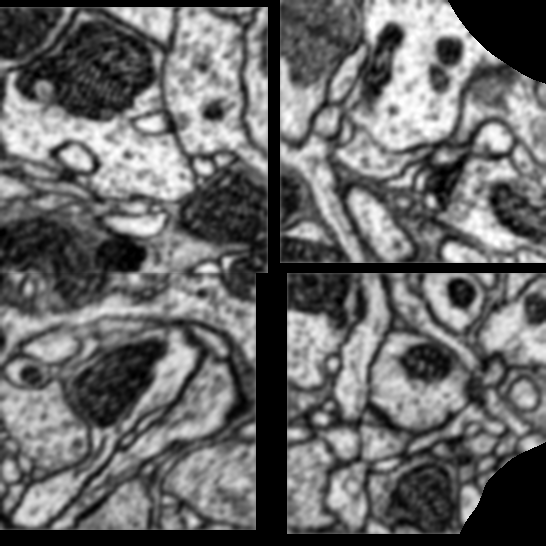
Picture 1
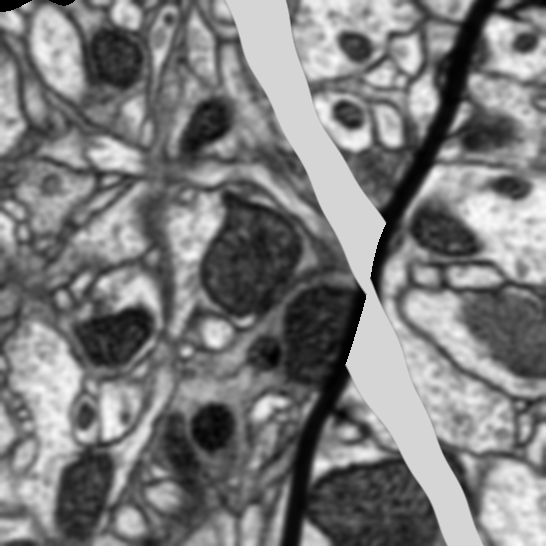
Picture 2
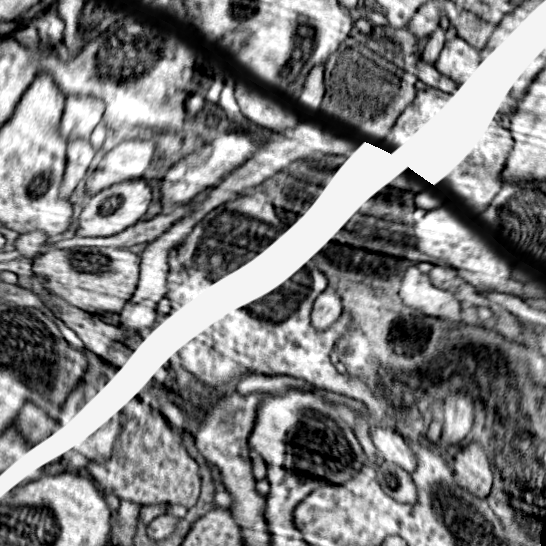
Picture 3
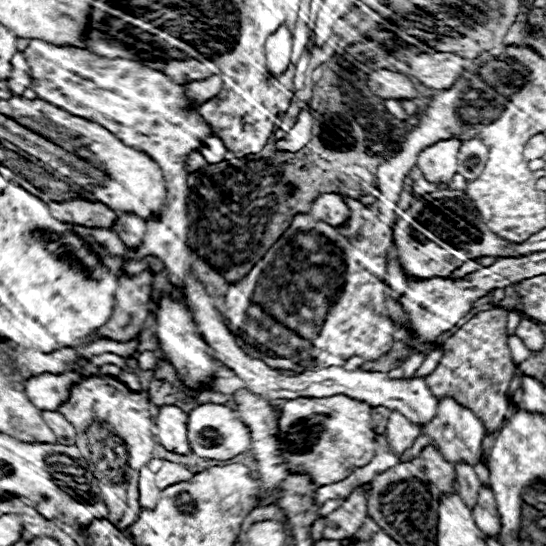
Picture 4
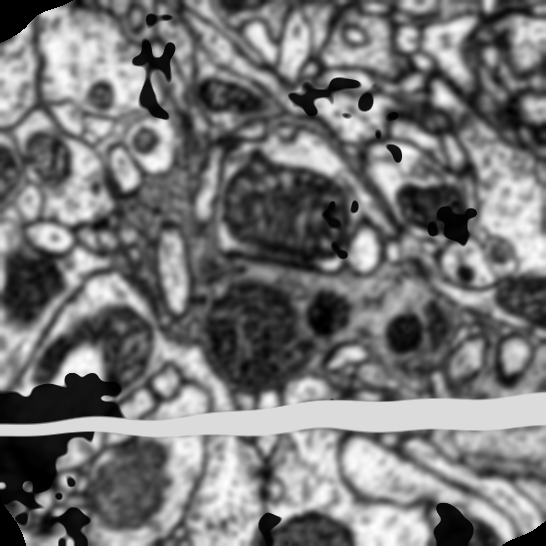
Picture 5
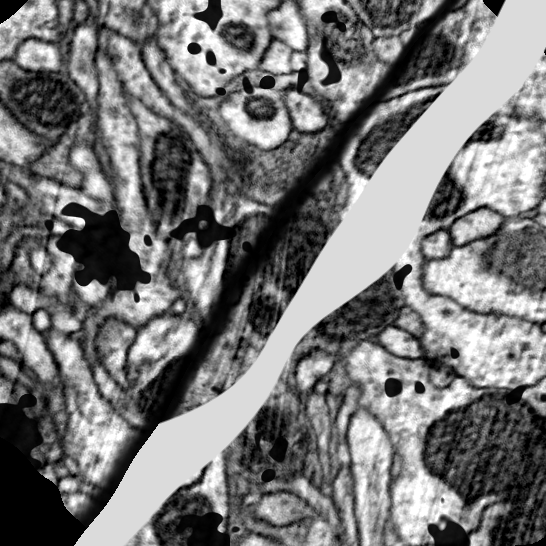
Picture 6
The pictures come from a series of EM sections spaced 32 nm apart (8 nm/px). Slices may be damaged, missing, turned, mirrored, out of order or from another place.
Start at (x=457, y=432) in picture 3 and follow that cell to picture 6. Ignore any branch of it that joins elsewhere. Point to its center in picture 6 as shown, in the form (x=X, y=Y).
(x=286, y=509)

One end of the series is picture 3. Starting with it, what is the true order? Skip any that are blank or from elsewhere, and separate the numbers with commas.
3, 1, 4, 2, 5, 6

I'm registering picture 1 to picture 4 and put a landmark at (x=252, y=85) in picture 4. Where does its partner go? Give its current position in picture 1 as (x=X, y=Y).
(x=123, y=156)

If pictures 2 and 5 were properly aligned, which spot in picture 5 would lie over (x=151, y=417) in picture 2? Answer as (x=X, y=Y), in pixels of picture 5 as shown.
(x=447, y=289)

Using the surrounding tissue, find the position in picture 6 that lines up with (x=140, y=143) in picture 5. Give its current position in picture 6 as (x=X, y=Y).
(x=265, y=107)

